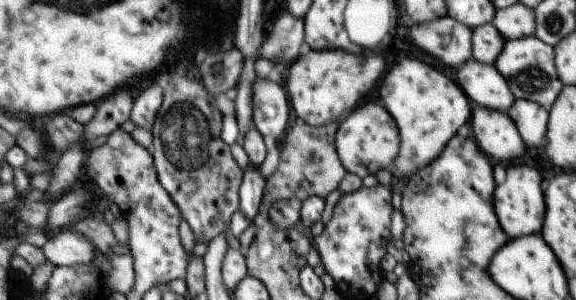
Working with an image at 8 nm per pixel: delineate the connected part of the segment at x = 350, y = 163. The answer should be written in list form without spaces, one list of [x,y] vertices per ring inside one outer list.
[[[365,105],[340,123],[335,135],[335,146],[345,169],[363,179],[366,175],[375,176],[380,169],[392,167],[392,161],[398,154],[399,132],[386,109],[379,105]]]

